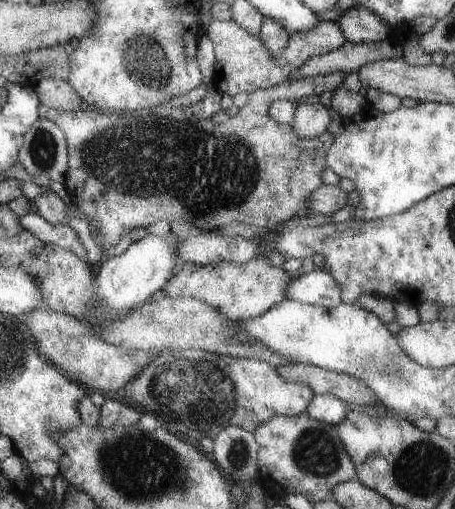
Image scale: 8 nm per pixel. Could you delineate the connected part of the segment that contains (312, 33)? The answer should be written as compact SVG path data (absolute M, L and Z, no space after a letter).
M230 19L211 20L204 31L213 44L214 59L209 65L213 72L214 89L220 94L234 96L241 92L270 88L286 80L290 73L310 57L318 56L341 47L346 42L335 21L319 21L315 27L288 33L287 45L279 55L269 55L261 45L258 35L247 33L241 25Z

